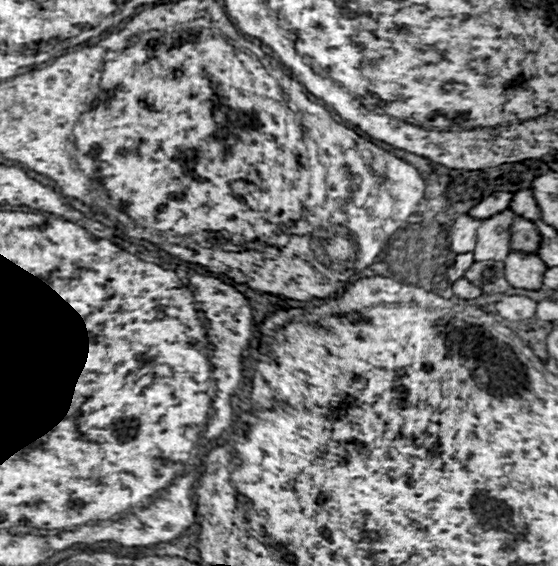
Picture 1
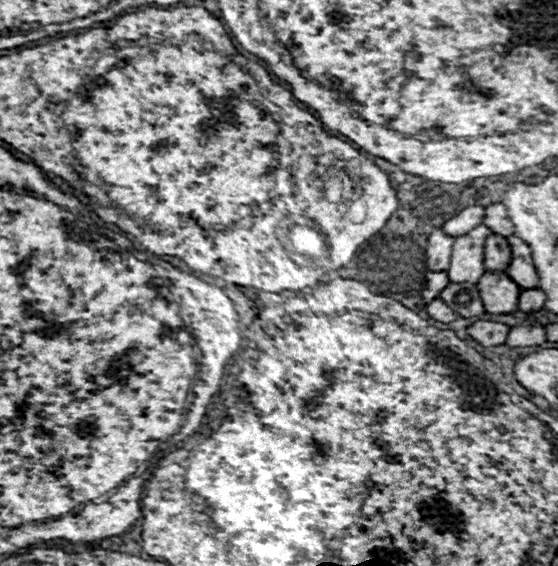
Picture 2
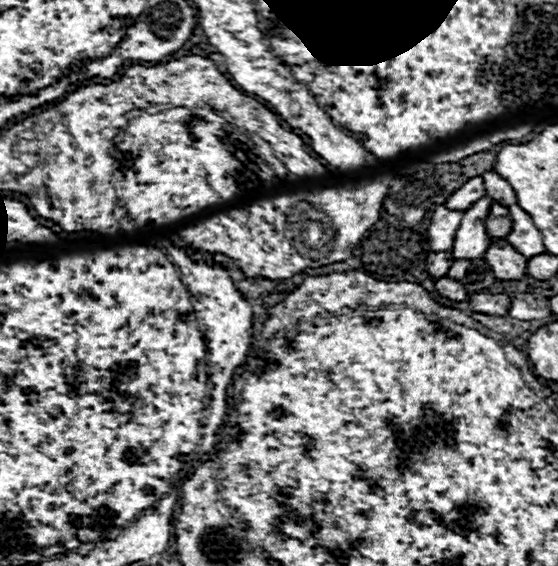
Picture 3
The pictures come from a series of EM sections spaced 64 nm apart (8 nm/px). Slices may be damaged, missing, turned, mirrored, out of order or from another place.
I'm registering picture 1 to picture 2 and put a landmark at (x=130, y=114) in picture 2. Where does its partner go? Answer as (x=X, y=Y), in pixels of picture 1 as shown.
(x=147, y=120)

